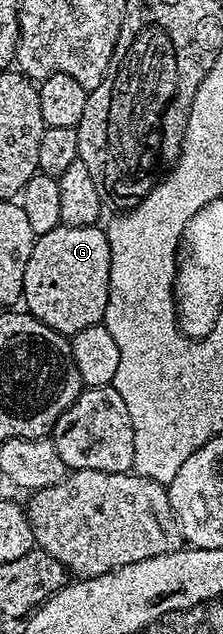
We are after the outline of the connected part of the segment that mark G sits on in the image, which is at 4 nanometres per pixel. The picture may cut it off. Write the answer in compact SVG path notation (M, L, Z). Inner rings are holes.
M60 225L36 238L33 253L29 253L29 265L25 265L22 298L26 310L32 317L49 325L49 329L70 337L76 335L81 329L89 329L89 325L102 323L108 301L109 241L107 232L102 226L65 227Z

